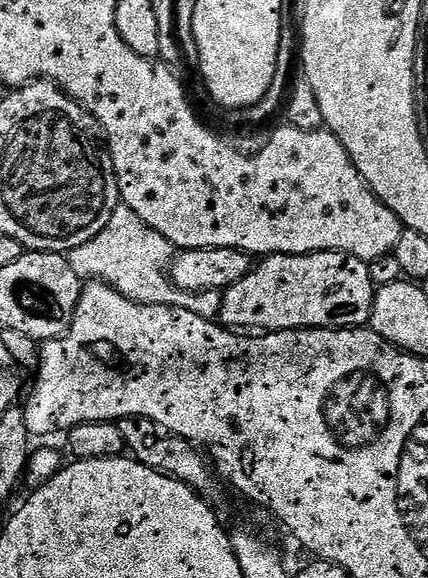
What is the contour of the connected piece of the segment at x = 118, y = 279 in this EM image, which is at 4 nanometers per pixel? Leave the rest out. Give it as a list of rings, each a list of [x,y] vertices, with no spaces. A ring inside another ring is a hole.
[[[119,205],[108,217],[108,225],[84,245],[72,249],[68,258],[72,269],[84,281],[97,281],[115,287],[124,297],[143,305],[172,305],[176,309],[188,309],[196,317],[217,320],[222,314],[222,291],[185,291],[170,279],[170,265],[176,248],[152,225],[140,221],[136,213],[125,205]]]

